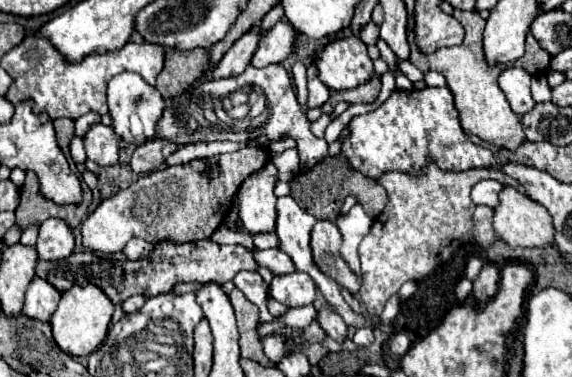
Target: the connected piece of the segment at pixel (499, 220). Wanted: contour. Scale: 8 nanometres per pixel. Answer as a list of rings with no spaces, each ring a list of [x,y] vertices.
[[[512,185],[502,187],[500,203],[494,209],[494,231],[502,241],[510,243],[510,247],[544,247],[554,241],[554,225],[546,207],[532,201],[526,193]]]

